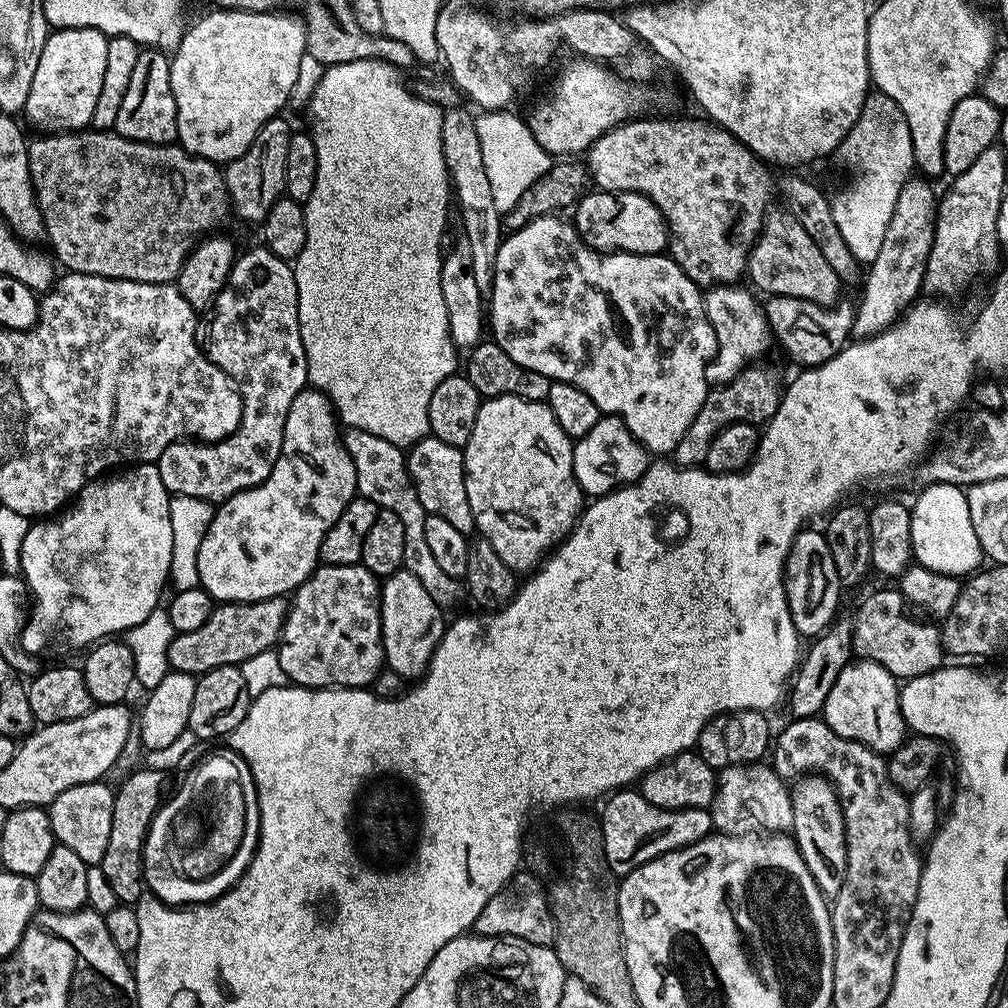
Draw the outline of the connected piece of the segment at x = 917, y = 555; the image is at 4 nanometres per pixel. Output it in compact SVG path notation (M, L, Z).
M930 484L919 490L920 497L910 504L910 538L915 563L957 578L975 573L981 567L982 553L978 534L974 534L974 522L970 522L967 491L958 484Z

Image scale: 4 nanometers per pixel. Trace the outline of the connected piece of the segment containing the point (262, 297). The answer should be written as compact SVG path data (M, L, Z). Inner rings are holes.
M263 246L252 248L249 252L241 251L232 269L228 275L228 285L216 296L210 307L207 309L206 315L203 317L202 323L198 328L198 339L201 348L204 349L205 356L212 364L217 364L223 372L226 373L240 390L240 401L244 409L242 410L242 418L238 430L234 430L234 434L230 434L225 440L205 443L200 448L180 448L181 446L173 446L162 450L160 459L155 461L158 474L162 474L162 486L166 486L166 490L172 496L189 495L192 498L200 498L202 500L210 500L213 502L223 502L229 500L234 494L238 494L247 488L253 488L262 483L266 478L270 478L270 470L274 470L274 462L278 462L278 454L282 450L282 434L286 430L286 414L290 414L290 405L294 402L294 398L298 398L298 394L308 384L308 363L306 362L306 350L302 346L302 334L298 326L298 286L296 285L296 273L293 265L287 260L278 258L271 250Z

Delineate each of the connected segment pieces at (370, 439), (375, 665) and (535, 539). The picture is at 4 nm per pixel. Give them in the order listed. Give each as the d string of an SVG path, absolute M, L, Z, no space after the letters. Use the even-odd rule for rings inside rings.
M345 427L342 439L346 450L352 456L354 462L354 474L356 475L356 490L359 495L365 496L377 506L398 514L402 522L402 530L406 530L406 550L404 551L403 571L414 574L418 582L422 582L426 594L434 598L434 602L441 609L452 608L466 592L465 585L459 579L450 574L445 574L434 562L434 554L430 554L430 546L426 546L426 534L424 533L424 507L416 503L416 491L412 485L412 479L408 473L408 461L403 447L394 442L386 442L386 438L378 438L378 434L369 434L366 430Z
M361 563L350 566L317 567L290 596L288 617L280 631L274 651L289 681L301 688L363 688L371 685L375 676L385 667L380 621L381 581Z
M494 396L481 403L478 418L474 418L470 442L462 449L466 498L470 498L476 532L494 546L498 558L517 574L528 574L539 568L552 549L572 533L585 507L586 497L572 469L573 443L573 437L558 426L558 418L554 418L547 403L539 400Z

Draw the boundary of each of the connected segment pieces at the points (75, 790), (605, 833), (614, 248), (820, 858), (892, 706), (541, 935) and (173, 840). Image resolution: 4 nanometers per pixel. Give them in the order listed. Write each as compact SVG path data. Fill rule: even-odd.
M96 781L72 786L58 795L47 809L57 843L69 846L89 866L99 865L105 856L107 843L110 842L115 791L107 784L105 781Z
M617 790L603 801L604 813L598 819L602 830L602 842L606 850L608 869L618 878L629 876L635 868L658 858L667 852L684 848L688 844L698 842L713 831L712 813L706 808L659 808L654 802L646 802L636 790Z
M588 190L581 195L574 205L574 223L582 242L596 252L629 252L639 256L658 256L668 247L668 227L662 218L662 210L637 192L602 192Z
M804 774L791 785L790 791L794 806L794 822L790 835L796 841L796 848L806 862L806 870L814 874L818 890L822 890L826 898L835 898L842 890L848 861L846 822L836 788L823 775Z
M859 658L853 659L842 674L838 674L826 697L822 719L828 723L830 730L834 730L834 734L862 742L870 750L881 754L895 752L909 735L902 718L900 684L896 677L890 674L890 670L878 666L878 662Z
M528 870L517 871L512 881L502 886L478 914L474 925L478 936L513 936L535 944L555 945L556 923L552 908L548 905L548 894L539 876Z
M219 748L202 757L180 789L161 803L144 839L142 879L147 891L164 904L191 906L215 900L235 884L256 852L260 815L254 778L238 753Z

